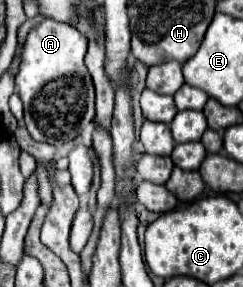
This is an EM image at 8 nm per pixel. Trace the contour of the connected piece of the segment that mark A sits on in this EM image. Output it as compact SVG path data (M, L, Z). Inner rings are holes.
M44 20L28 32L16 92L24 102L24 120L38 142L66 142L76 138L94 118L94 84L84 66L88 40L70 24ZM64 102L64 106L60 106Z

